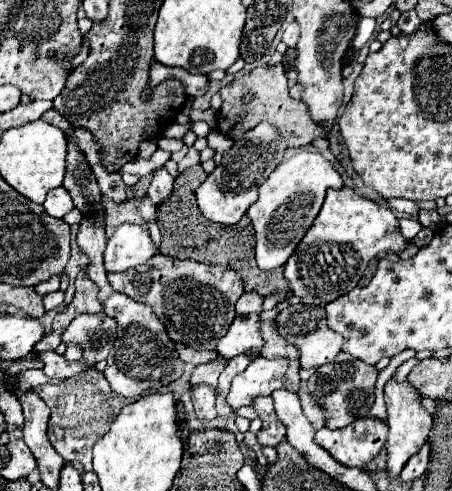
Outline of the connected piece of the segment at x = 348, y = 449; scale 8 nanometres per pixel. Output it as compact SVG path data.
M359 418L347 428L321 428L315 434L315 442L319 442L339 464L367 472L367 464L387 442L387 424L379 418Z

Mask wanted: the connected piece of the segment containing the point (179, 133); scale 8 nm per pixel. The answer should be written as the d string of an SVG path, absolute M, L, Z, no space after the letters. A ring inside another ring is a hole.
M174 122L173 124L170 124L165 130L163 130L163 136L169 137L169 138L175 138L182 140L185 133L189 130L189 125L181 125L177 122Z

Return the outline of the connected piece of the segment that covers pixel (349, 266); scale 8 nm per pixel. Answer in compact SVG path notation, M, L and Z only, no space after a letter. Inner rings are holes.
M347 186L341 190L327 190L319 216L285 264L285 280L299 298L315 296L319 300L333 302L357 286L367 264L379 252L399 254L405 244L407 240L403 240L397 218L389 208L355 194Z

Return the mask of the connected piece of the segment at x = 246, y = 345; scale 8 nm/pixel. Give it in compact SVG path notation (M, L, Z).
M251 313L247 316L237 316L229 326L223 340L217 344L217 354L223 358L233 358L239 354L251 354L253 358L259 356L263 348L263 338L259 334L259 314Z

